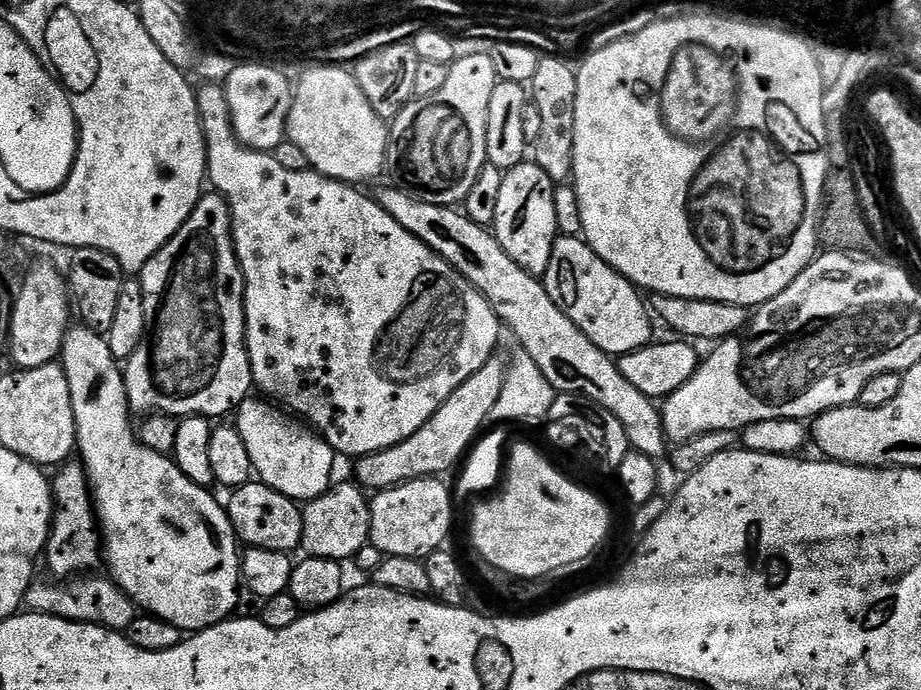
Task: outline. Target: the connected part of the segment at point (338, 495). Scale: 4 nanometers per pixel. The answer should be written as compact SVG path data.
M355 482L349 484L333 483L318 498L307 501L302 511L302 542L300 548L305 557L317 556L327 560L351 561L369 544L370 500L365 489Z

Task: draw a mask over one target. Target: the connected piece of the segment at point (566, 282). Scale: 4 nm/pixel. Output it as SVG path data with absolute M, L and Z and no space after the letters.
M581 237L556 238L542 283L554 304L608 356L619 358L653 343L653 317L639 289L609 266Z

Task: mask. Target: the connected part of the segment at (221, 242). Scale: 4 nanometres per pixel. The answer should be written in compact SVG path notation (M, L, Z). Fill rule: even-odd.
M219 194L201 195L178 234L138 273L146 302L146 330L138 350L123 365L128 406L133 413L183 418L224 418L235 413L253 391L252 367L244 338L244 275L232 242L232 215Z

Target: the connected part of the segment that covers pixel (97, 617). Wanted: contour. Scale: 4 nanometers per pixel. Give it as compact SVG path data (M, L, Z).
M84 574L67 582L37 579L28 587L23 607L27 611L37 612L43 616L76 620L79 624L98 624L101 628L110 628L113 632L122 634L138 614L136 604L111 578L96 575L100 574Z

